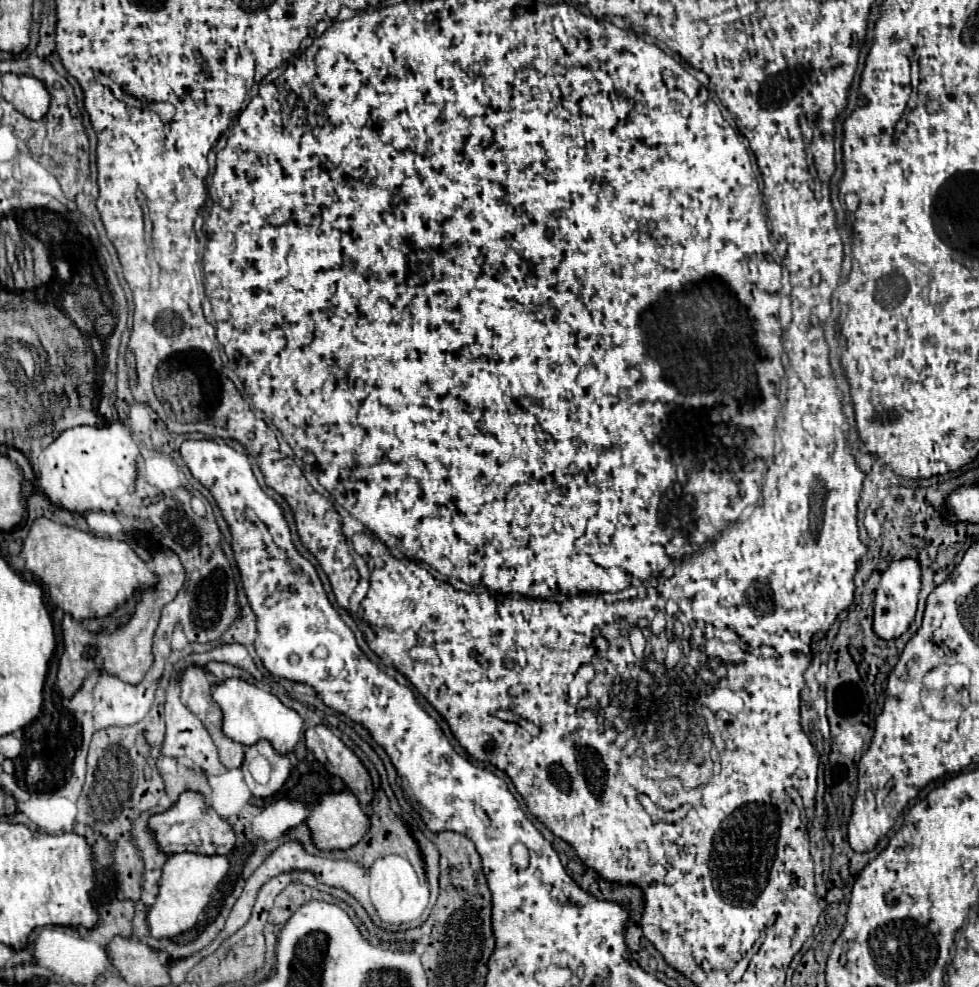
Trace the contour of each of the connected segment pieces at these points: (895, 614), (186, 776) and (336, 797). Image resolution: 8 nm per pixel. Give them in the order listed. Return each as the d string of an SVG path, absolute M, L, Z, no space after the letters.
M913 558L895 560L883 572L879 588L877 588L877 596L875 596L875 622L873 622L873 630L883 640L899 638L909 628L909 624L913 622L915 610L917 610L919 586L921 586L921 566Z
M159 756L157 770L165 782L165 792L171 798L171 802L177 802L179 794L185 790L193 790L203 796L207 796L211 790L207 784L207 776L201 770L185 768L185 766L177 764L177 760L173 760L173 758Z
M351 792L323 794L317 800L317 804L313 808L309 808L305 822L311 830L311 840L319 850L347 850L347 848L355 846L369 830L369 818Z

